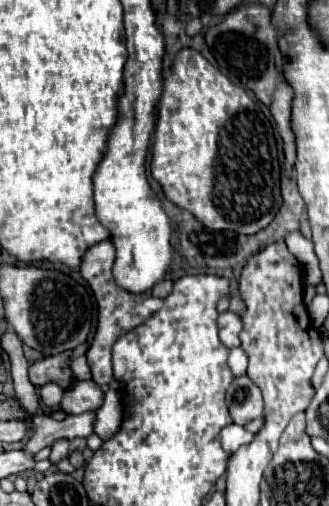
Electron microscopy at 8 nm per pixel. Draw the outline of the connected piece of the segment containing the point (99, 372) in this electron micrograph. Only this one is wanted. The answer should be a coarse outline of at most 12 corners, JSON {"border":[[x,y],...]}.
{"border":[[92,245],[80,273],[98,303],[86,353],[92,381],[112,383],[110,349],[162,309],[112,279],[114,245]]}

